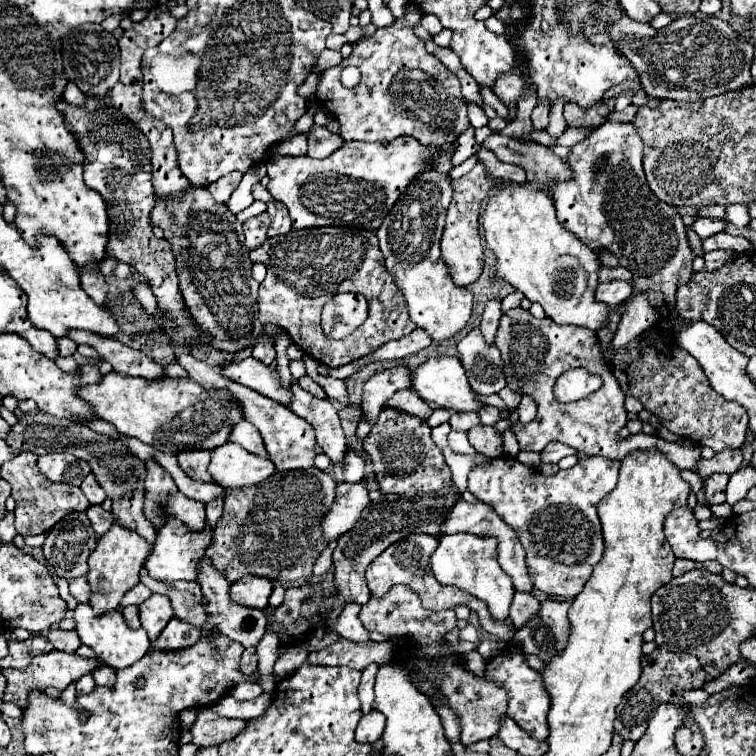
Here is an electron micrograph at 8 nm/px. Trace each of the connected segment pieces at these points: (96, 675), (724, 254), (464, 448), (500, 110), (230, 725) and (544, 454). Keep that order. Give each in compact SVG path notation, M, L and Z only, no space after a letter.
M103 665L103 667L99 667L97 671L93 671L93 679L95 679L95 685L113 687L113 685L115 685L115 669Z
M711 251L711 253L705 253L703 259L705 259L705 271L713 271L713 269L719 269L723 267L725 263L729 263L731 259L737 256L733 251Z
M451 430L448 436L448 444L449 447L451 447L455 453L459 453L459 455L479 455L479 453L471 447L466 432Z
M481 85L479 87L481 89L481 93L483 93L483 101L491 107L491 109L495 109L497 111L497 115L501 115L505 121L509 121L509 113L507 113L507 107L493 95L493 91L489 91L489 87L485 87L485 85Z
M201 709L195 723L191 725L191 735L193 735L193 743L197 747L203 747L213 743L223 743L225 739L235 737L237 731L241 731L241 727L245 727L245 723L239 719L237 721L223 719L209 709Z
M549 443L543 451L541 451L541 461L543 463L559 463L559 459L563 459L565 455L575 455L577 451L573 451L573 447L563 445L563 443Z

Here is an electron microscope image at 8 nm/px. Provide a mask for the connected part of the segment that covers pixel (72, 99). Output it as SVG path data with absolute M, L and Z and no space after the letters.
M69 83L65 89L67 89L67 91L63 93L63 99L65 99L69 105L77 105L77 107L85 107L85 105L87 105L87 97L85 97L73 83Z

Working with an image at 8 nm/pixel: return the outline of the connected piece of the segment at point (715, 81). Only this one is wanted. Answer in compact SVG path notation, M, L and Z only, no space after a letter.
M703 13L687 15L659 31L651 25L621 17L613 27L609 27L609 35L617 43L621 55L641 71L641 85L647 95L657 99L701 101L753 83L749 73L753 45L747 39L741 39L739 33L719 17L707 17Z

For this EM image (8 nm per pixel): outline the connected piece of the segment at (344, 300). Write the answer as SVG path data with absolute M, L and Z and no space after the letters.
M341 293L325 303L321 329L329 339L343 339L367 319L367 301L363 295Z

